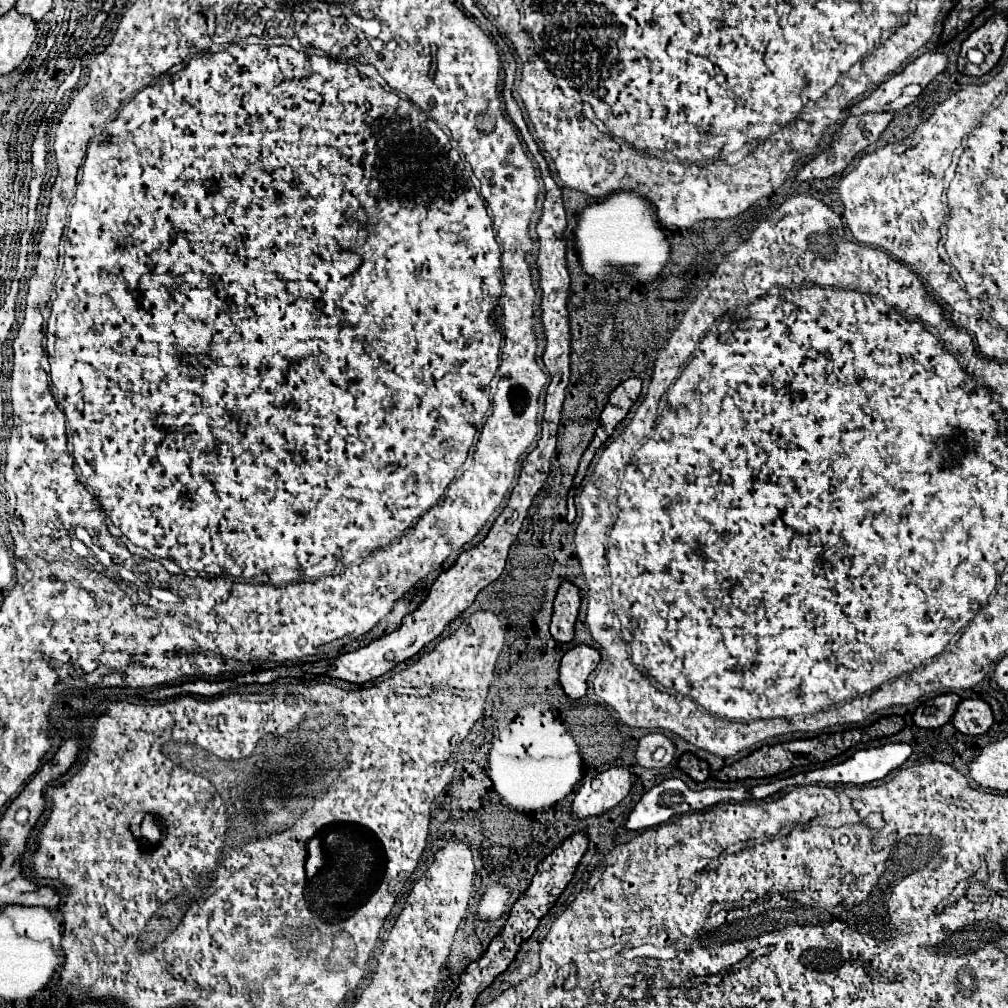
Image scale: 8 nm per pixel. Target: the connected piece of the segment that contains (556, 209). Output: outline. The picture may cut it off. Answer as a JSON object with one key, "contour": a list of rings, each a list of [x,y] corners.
{"contour":[[[509,92],[503,94],[505,98],[505,106],[507,106],[507,114],[511,116],[511,120],[515,122],[515,126],[519,128],[529,152],[535,156],[539,170],[541,170],[541,178],[545,182],[545,202],[543,202],[543,214],[539,218],[537,224],[537,236],[539,236],[539,256],[537,256],[537,270],[539,270],[539,286],[543,290],[543,298],[541,298],[541,322],[545,326],[545,352],[543,352],[543,362],[551,374],[551,384],[547,388],[547,404],[545,404],[545,414],[543,418],[549,422],[559,422],[561,416],[561,404],[565,400],[565,388],[569,382],[569,322],[567,322],[567,294],[569,294],[569,274],[565,268],[565,240],[563,240],[563,230],[567,226],[565,222],[565,208],[563,208],[563,200],[561,200],[561,190],[559,186],[553,182],[547,162],[543,158],[543,154],[539,152],[535,140],[531,138],[527,124],[523,120],[523,114],[517,106],[517,102],[511,98]]]}

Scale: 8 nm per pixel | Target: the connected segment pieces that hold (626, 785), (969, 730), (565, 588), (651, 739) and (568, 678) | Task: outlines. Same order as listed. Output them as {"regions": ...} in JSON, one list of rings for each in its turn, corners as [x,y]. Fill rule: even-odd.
{"regions":[[[[611,766],[599,772],[593,780],[585,782],[575,800],[573,814],[577,818],[597,816],[613,806],[617,806],[631,790],[631,772],[627,766]]],[[[961,700],[953,716],[953,726],[963,734],[985,734],[991,724],[993,712],[983,700]]],[[[563,580],[557,590],[555,612],[551,620],[551,636],[557,642],[573,640],[579,608],[581,608],[581,590],[571,580]]],[[[651,732],[639,740],[637,746],[637,764],[645,768],[663,768],[673,760],[675,744],[661,732]]],[[[575,644],[565,652],[559,668],[559,682],[569,698],[577,700],[585,694],[587,678],[597,668],[599,660],[599,650],[587,644]]]]}

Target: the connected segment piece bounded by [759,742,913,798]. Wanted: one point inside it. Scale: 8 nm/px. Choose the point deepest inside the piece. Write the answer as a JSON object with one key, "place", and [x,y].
{"place":[869,765]}

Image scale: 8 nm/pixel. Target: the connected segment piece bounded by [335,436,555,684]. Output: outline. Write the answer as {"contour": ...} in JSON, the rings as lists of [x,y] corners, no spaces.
{"contour":[[[541,436],[537,446],[535,446],[535,450],[527,454],[527,458],[523,462],[523,468],[521,468],[519,482],[513,488],[511,498],[509,498],[503,514],[493,522],[493,526],[491,526],[489,534],[485,536],[485,540],[479,546],[463,552],[457,558],[455,566],[451,566],[447,572],[437,576],[437,580],[433,582],[433,586],[429,590],[427,600],[421,602],[415,612],[411,612],[409,616],[403,618],[403,624],[401,624],[399,630],[373,640],[369,646],[363,646],[359,650],[345,652],[345,654],[337,656],[335,658],[335,678],[361,684],[361,682],[369,682],[369,680],[385,674],[397,662],[403,662],[403,660],[411,658],[425,644],[429,644],[433,638],[437,638],[455,616],[459,616],[465,608],[469,608],[473,604],[473,600],[475,600],[479,590],[483,590],[487,584],[491,584],[493,580],[499,578],[499,574],[505,568],[509,548],[515,542],[515,536],[519,534],[521,524],[523,524],[523,520],[527,516],[527,510],[529,510],[529,506],[533,502],[533,496],[541,490],[541,486],[545,484],[545,480],[549,476],[549,460],[551,460],[553,452],[555,452],[555,438]]]}

